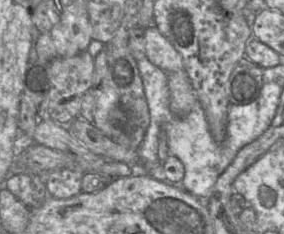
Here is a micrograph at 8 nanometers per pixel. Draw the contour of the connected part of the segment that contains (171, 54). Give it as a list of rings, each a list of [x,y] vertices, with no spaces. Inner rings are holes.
[[[151,25],[145,29],[146,58],[166,73],[184,71],[183,59],[172,44]]]

